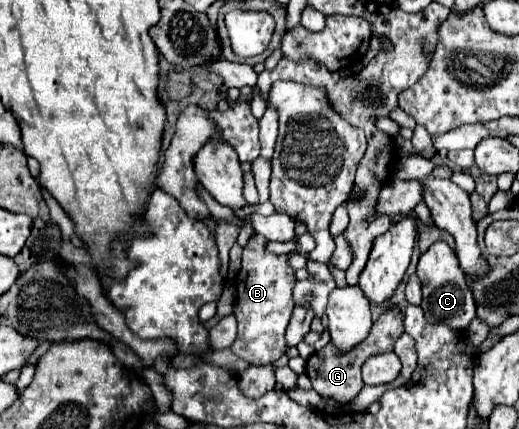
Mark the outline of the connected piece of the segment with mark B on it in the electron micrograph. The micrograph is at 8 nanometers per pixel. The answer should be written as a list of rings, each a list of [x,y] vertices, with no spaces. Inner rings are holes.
[[[252,234],[242,252],[242,268],[236,278],[236,308],[238,338],[232,344],[236,356],[250,364],[264,366],[276,362],[286,352],[285,332],[295,307],[293,288],[296,276],[288,266],[286,256],[274,256],[266,250],[268,240]]]

